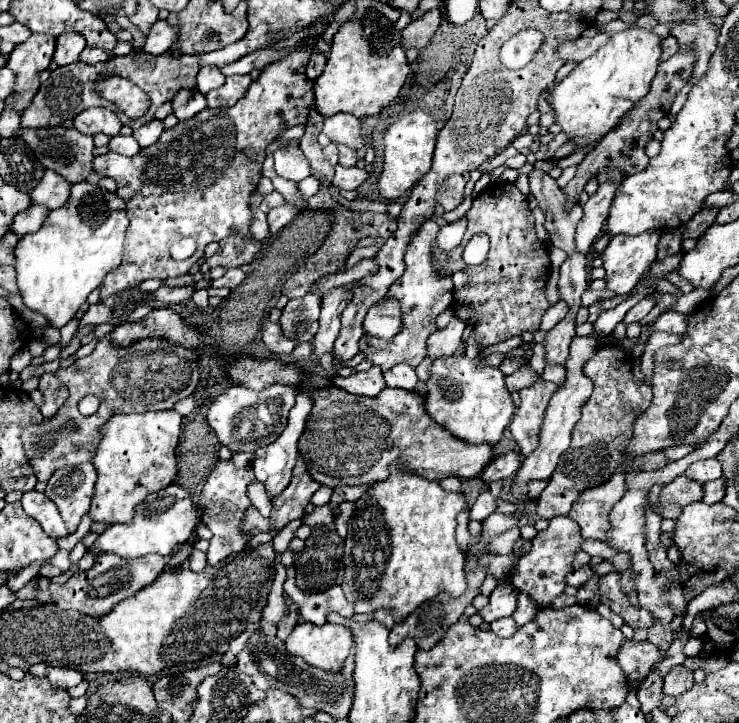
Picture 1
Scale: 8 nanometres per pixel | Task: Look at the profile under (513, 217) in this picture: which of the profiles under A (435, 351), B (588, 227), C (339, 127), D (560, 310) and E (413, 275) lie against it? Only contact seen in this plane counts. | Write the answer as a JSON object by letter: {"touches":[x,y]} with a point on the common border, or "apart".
{"A":{"touches":[460,320]},"B":"apart","C":"apart","D":{"touches":[542,316]},"E":{"touches":[442,276]}}

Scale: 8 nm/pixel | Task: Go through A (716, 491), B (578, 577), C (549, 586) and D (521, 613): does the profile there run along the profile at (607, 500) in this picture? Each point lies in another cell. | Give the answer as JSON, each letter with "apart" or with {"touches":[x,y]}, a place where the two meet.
{"A":"apart","B":"apart","C":{"touches":[576,525]},"D":"apart"}

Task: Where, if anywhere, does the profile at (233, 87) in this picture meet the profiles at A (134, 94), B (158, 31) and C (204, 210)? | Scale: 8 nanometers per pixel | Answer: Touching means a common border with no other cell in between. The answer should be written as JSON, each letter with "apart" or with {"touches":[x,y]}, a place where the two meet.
{"A":"apart","B":"apart","C":{"touches":[234,103]}}

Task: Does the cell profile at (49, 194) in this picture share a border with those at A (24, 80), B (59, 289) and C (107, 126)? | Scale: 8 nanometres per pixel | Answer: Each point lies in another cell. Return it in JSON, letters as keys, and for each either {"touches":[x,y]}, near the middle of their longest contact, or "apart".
{"A":"apart","B":{"touches":[66,201]},"C":"apart"}

